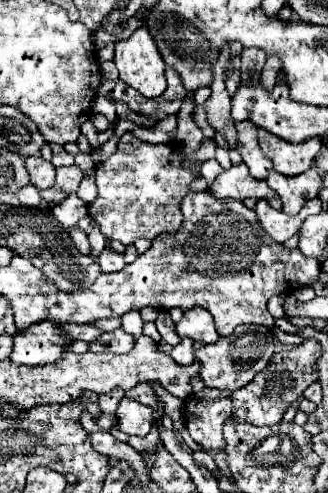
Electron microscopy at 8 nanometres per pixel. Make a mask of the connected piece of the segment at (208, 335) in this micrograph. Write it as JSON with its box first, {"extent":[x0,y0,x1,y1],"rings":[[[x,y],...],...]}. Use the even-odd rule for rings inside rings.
{"extent":[175,308,219,344],"rings":[[[191,308],[183,314],[181,322],[175,326],[179,336],[189,336],[193,340],[201,340],[205,344],[215,344],[219,340],[219,334],[215,330],[215,322],[211,314],[203,308]]]}

